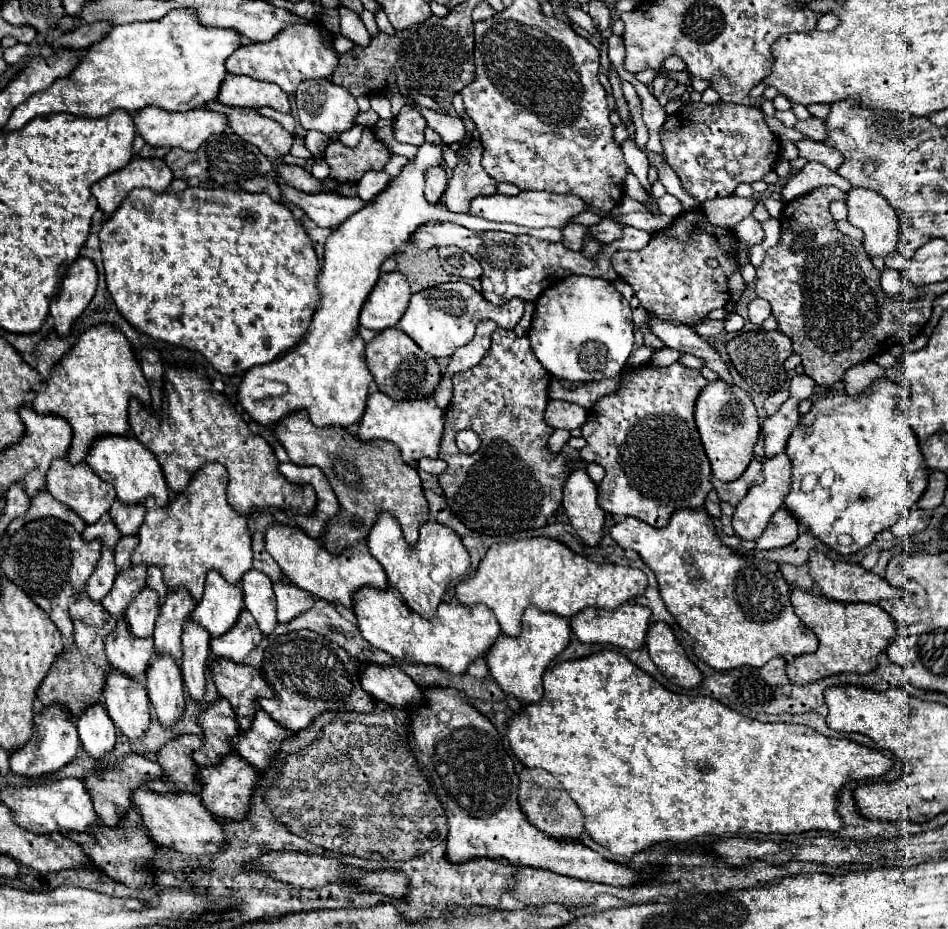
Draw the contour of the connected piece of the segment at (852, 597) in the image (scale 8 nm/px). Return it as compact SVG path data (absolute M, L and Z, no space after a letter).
M819 550L809 552L809 572L811 572L813 580L819 584L821 592L831 600L839 600L839 602L875 602L877 604L877 602L881 602L885 598L903 596L901 588L891 586L887 580L883 580L877 574L865 570L861 564L833 562L825 554L821 554Z

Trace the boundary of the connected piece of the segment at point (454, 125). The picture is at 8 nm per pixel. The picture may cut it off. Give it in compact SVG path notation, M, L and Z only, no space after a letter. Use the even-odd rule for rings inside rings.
M417 108L423 118L427 120L427 126L433 128L445 144L459 144L465 138L465 124L459 116L449 116L449 114L437 114L429 108Z

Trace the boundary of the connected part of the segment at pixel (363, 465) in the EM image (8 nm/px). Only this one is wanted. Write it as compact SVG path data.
M305 410L293 412L277 422L275 436L293 464L319 466L337 494L339 512L333 520L329 520L329 526L325 526L321 536L323 546L329 552L337 554L353 542L365 540L375 524L377 514L383 510L391 512L399 520L403 536L409 544L417 542L419 526L429 520L429 506L423 496L417 470L401 460L401 452L397 452L395 444L389 444L387 440L357 440L357 436L351 436L341 426L317 428Z

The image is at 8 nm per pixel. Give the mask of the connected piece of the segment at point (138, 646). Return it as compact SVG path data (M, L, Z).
M125 616L117 620L117 628L105 640L105 652L113 668L131 678L141 680L153 656L153 638L137 640L125 628Z

